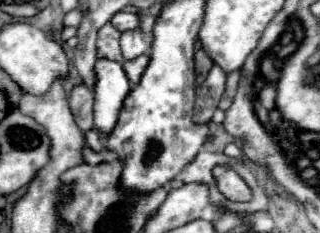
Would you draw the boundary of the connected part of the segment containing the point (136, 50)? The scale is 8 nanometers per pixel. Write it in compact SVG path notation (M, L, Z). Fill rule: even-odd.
M129 30L121 34L121 52L125 60L137 58L145 52L145 40L143 40L143 32L141 30Z

